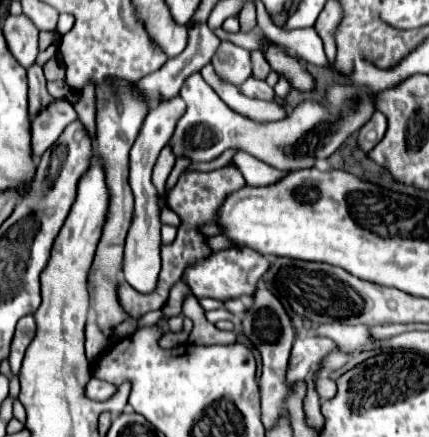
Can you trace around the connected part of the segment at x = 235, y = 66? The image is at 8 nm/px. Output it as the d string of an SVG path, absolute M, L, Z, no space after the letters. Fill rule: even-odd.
M221 42L211 64L219 76L235 86L241 86L251 76L251 52L229 42Z

